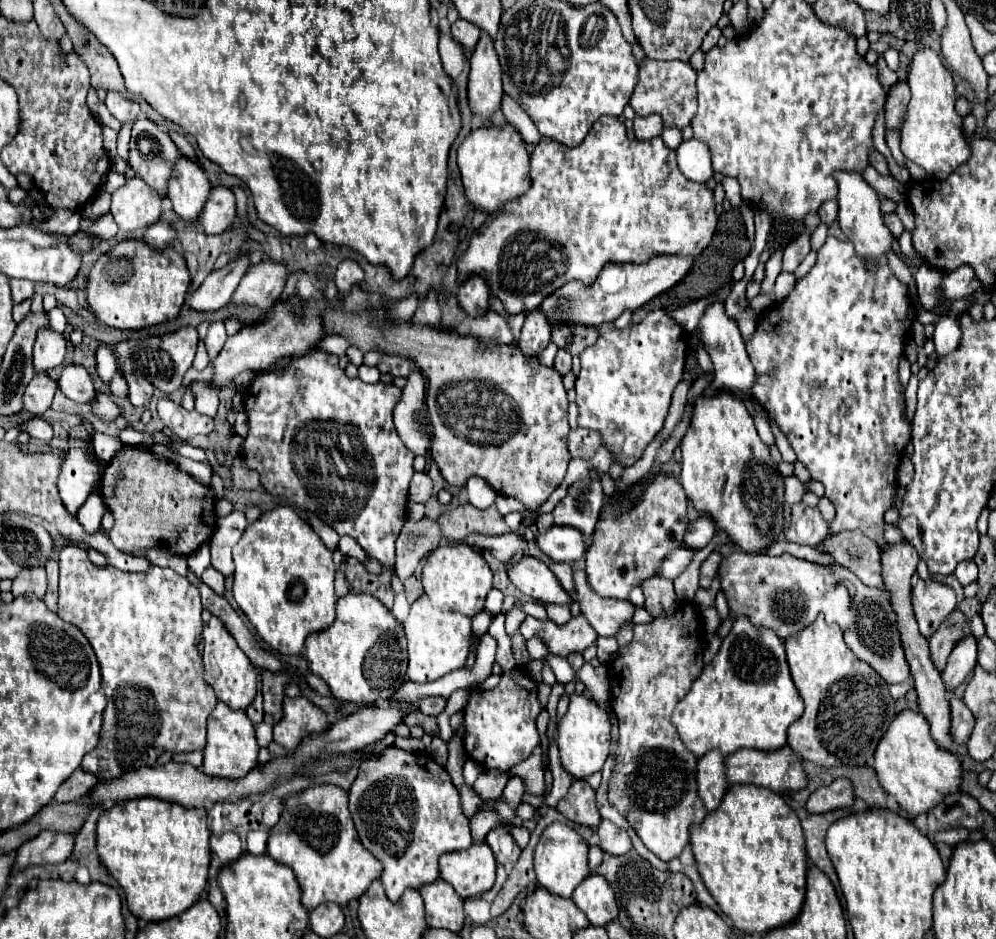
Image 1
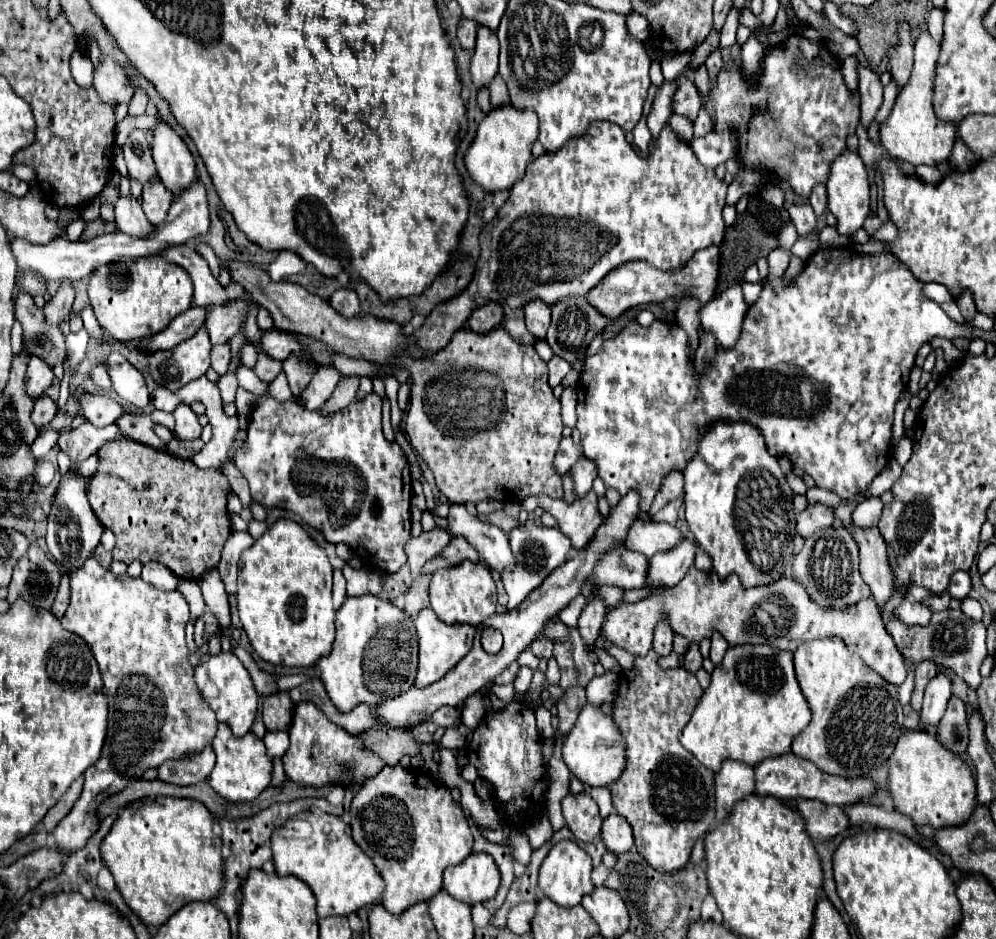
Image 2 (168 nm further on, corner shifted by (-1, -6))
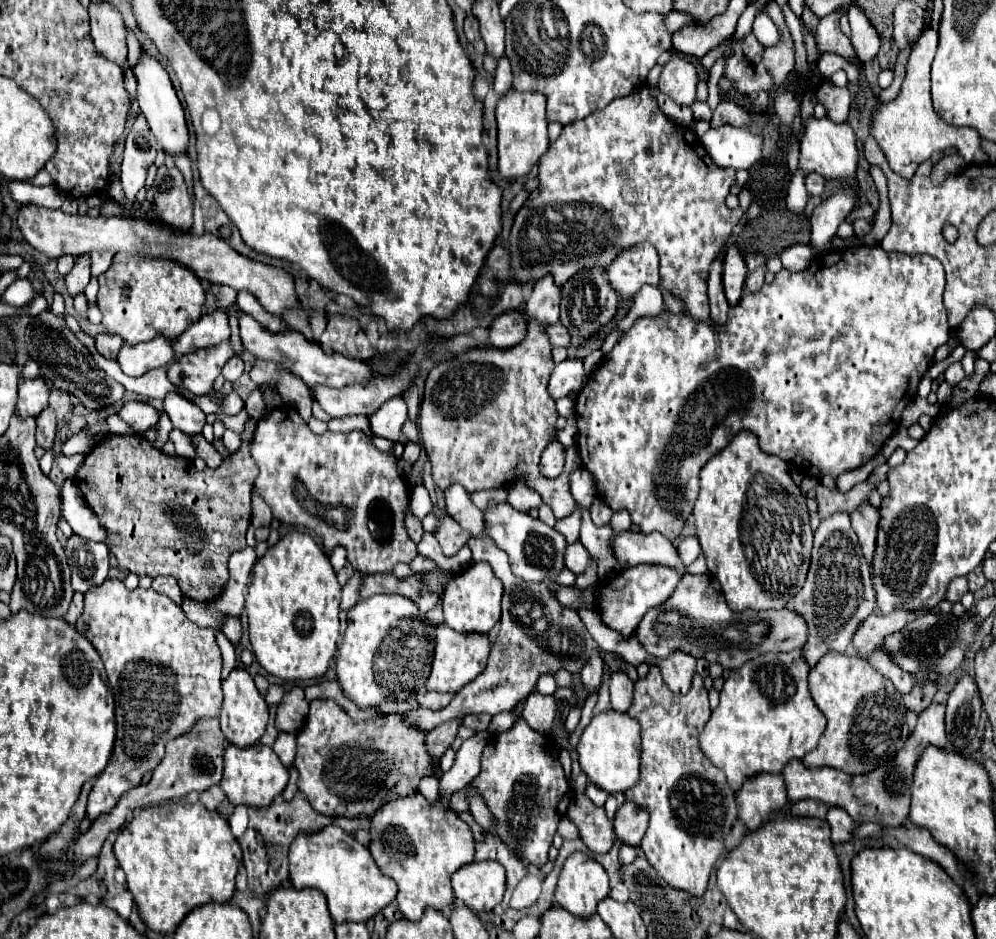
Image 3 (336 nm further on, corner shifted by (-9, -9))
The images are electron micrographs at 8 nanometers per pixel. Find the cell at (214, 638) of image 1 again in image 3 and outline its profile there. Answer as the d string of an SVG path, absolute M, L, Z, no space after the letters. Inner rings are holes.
M234 667L230 675L222 681L222 689L224 689L224 703L222 703L222 713L220 713L222 733L226 735L230 743L238 747L250 747L258 743L268 723L268 705L264 697L258 693L252 675L246 669Z

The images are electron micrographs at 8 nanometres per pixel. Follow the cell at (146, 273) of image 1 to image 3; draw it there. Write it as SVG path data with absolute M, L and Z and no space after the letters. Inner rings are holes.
M118 253L110 269L98 277L98 283L98 307L102 311L104 329L120 335L130 345L150 341L158 333L174 339L204 313L206 291L202 281L194 271L172 259Z

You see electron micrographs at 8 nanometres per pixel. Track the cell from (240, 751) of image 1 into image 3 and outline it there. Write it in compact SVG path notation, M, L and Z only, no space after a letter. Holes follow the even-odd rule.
M232 743L224 749L224 777L220 787L232 805L250 805L250 807L268 807L270 801L284 791L288 783L288 769L282 765L272 747L254 743L250 747L236 747Z

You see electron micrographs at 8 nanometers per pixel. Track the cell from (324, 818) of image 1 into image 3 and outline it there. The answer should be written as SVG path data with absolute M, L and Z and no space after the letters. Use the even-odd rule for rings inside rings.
M324 827L320 831L300 833L288 849L290 881L296 889L312 887L326 895L328 911L336 923L368 921L396 897L394 879L380 873L368 847L360 845L340 827Z

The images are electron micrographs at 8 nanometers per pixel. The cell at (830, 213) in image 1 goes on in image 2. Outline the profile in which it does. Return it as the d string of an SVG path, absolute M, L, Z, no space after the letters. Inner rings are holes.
M816 184L808 196L808 204L814 208L814 212L820 216L826 210L826 186Z

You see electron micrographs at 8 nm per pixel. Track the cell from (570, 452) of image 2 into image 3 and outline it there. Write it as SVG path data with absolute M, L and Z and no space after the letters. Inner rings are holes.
M558 441L550 443L550 447L546 447L546 451L542 453L540 459L540 471L546 477L558 477L564 471L564 461L566 461L566 447Z

